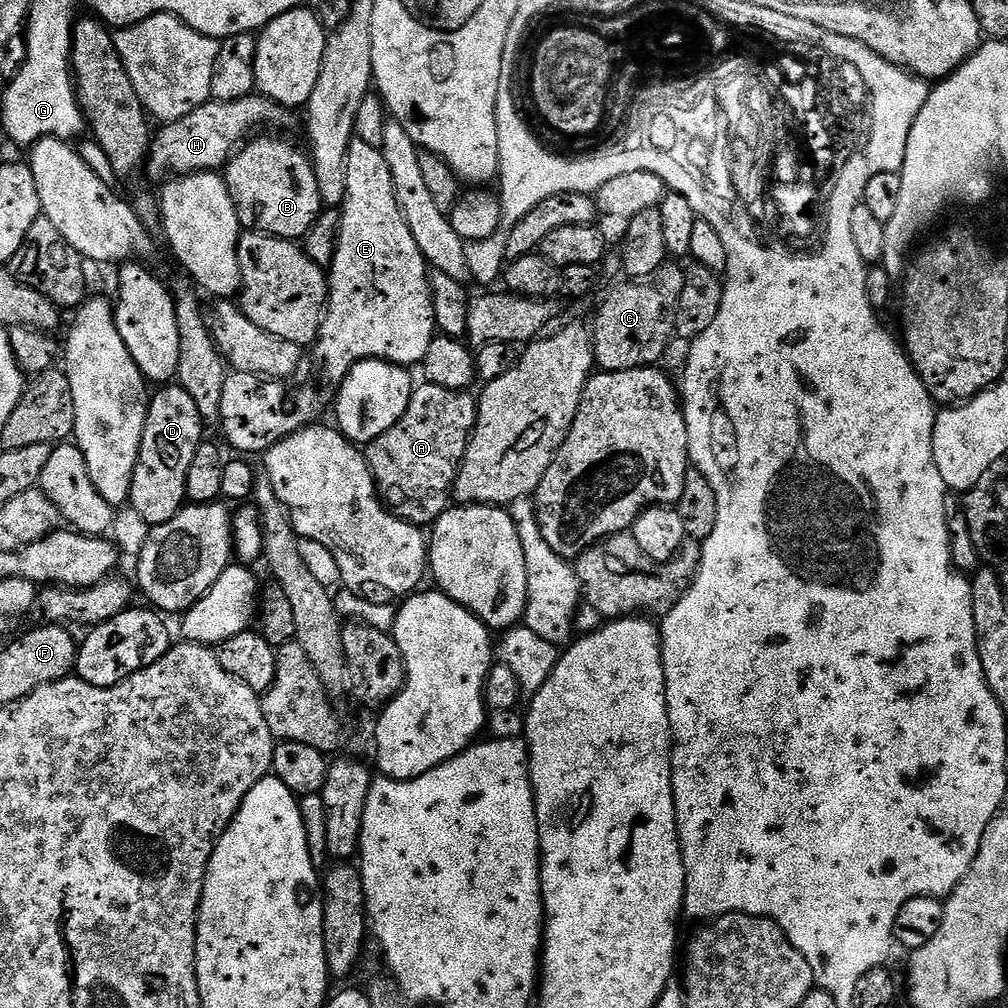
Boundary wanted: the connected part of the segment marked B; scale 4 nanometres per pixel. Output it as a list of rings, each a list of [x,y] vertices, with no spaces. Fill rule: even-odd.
[[[264,134],[253,135],[243,147],[232,153],[223,173],[240,227],[277,236],[280,240],[299,241],[314,226],[322,211],[312,161],[290,141],[260,135]]]

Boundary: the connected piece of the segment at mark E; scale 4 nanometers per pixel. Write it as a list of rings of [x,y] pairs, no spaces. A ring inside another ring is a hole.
[[[355,138],[350,142],[346,154],[346,194],[338,211],[340,229],[336,236],[330,271],[326,276],[326,311],[320,321],[320,332],[311,349],[312,360],[316,363],[316,384],[302,389],[296,397],[271,396],[270,393],[263,392],[258,385],[252,384],[256,382],[249,373],[232,372],[225,375],[218,427],[227,442],[240,452],[261,455],[290,433],[315,425],[319,421],[316,419],[323,414],[324,407],[333,403],[337,389],[346,378],[347,372],[359,360],[376,359],[403,366],[419,365],[432,337],[437,335],[436,311],[432,308],[430,268],[404,225],[394,194],[394,182],[386,166],[386,158],[380,149]]]

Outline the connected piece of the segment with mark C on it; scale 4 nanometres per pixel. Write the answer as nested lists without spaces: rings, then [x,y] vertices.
[[[668,262],[641,280],[632,280],[612,288],[600,304],[596,321],[590,324],[594,364],[605,372],[621,372],[659,365],[668,343],[674,340],[678,298],[682,298],[684,268]]]

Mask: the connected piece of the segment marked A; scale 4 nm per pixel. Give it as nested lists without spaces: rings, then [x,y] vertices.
[[[427,382],[419,383],[412,391],[402,418],[390,430],[367,443],[366,459],[376,491],[385,500],[385,507],[400,520],[409,520],[417,526],[432,526],[446,510],[456,471],[476,427],[478,404],[470,395]]]

